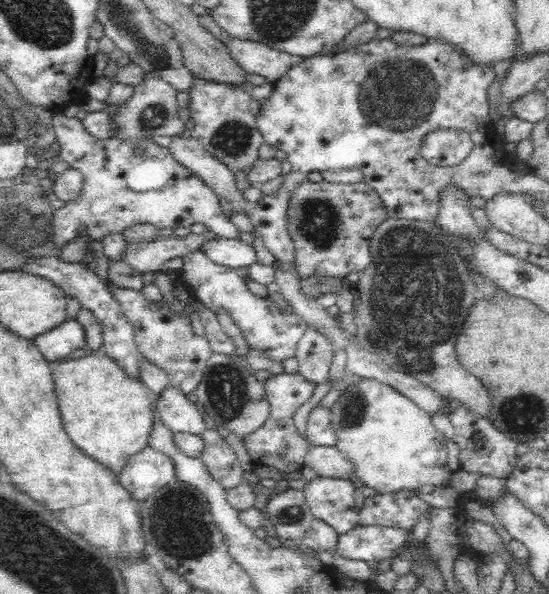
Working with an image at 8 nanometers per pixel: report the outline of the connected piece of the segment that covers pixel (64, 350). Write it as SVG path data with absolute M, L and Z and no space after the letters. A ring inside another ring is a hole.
M66 319L60 326L33 340L48 362L65 360L74 350L86 348L86 333L78 319Z

